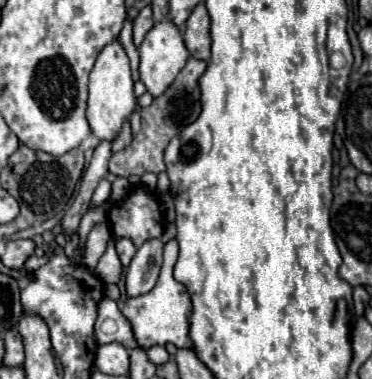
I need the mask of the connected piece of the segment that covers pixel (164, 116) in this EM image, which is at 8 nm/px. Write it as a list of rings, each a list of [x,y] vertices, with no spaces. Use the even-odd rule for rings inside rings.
[[[195,58],[187,60],[185,68],[179,72],[179,76],[171,84],[171,88],[167,88],[167,92],[163,96],[155,98],[151,106],[141,110],[141,130],[139,130],[139,134],[133,138],[129,148],[111,156],[109,172],[113,172],[115,176],[129,178],[133,174],[137,174],[137,176],[141,176],[145,172],[159,174],[159,172],[165,170],[163,150],[169,144],[171,136],[179,134],[181,128],[191,124],[195,120],[195,116],[199,116],[199,86],[197,86],[197,80],[205,72],[205,68],[207,68],[207,62],[203,62],[203,60],[195,60]]]

